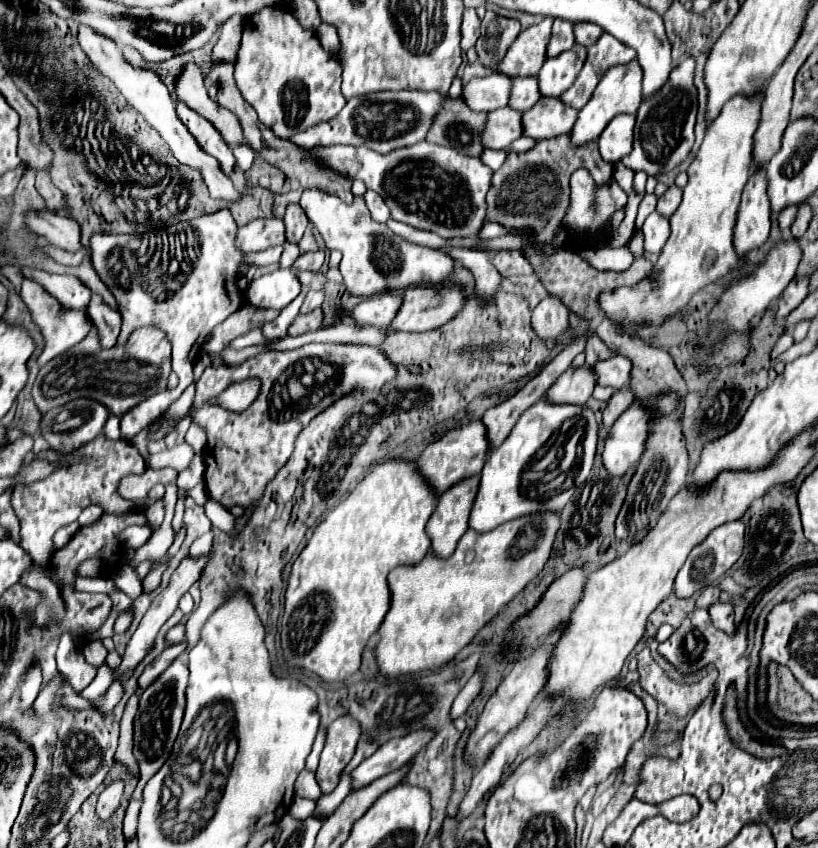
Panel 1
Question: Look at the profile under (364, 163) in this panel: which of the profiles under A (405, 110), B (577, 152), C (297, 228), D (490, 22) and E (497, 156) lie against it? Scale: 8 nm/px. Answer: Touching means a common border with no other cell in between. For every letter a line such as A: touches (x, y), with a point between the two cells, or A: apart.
A: touches (365, 146)
B: touches (486, 196)
C: apart
D: apart
E: touches (486, 164)

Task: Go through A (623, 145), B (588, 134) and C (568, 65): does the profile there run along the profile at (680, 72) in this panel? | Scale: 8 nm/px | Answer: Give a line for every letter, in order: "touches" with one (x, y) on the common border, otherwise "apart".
A: touches (633, 137)
B: touches (639, 105)
C: apart

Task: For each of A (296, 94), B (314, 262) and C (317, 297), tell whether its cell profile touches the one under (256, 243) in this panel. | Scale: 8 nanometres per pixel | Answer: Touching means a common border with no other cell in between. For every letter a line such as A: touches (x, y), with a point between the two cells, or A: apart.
A: apart
B: apart
C: apart

